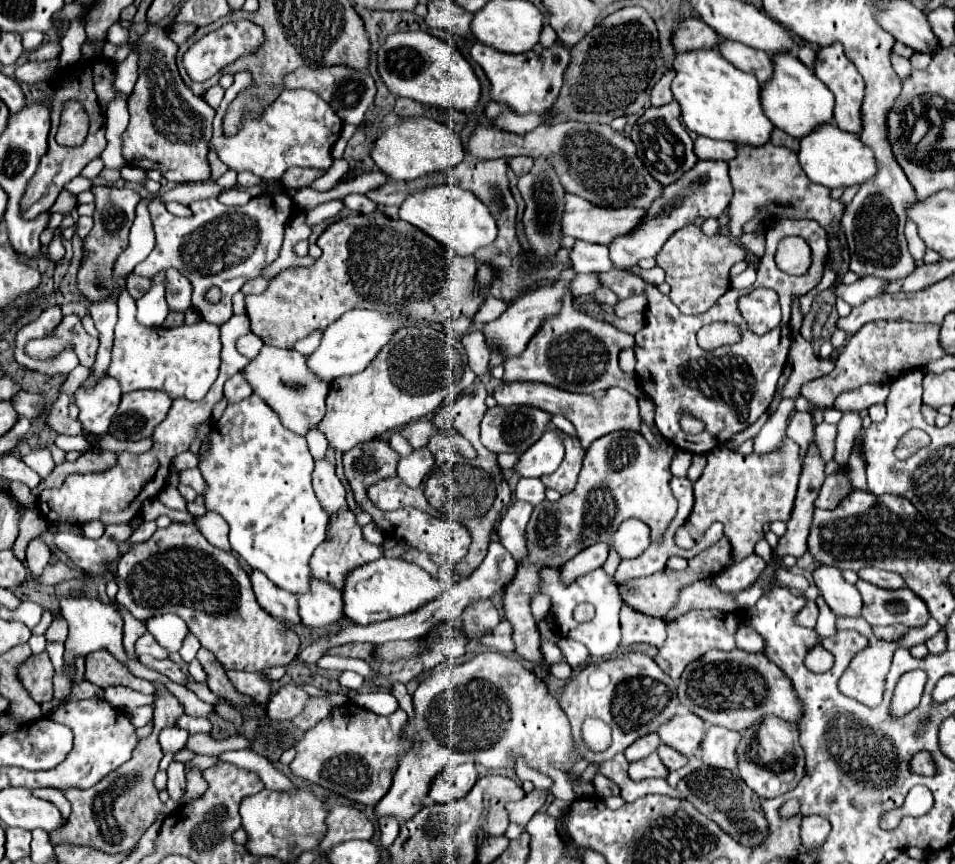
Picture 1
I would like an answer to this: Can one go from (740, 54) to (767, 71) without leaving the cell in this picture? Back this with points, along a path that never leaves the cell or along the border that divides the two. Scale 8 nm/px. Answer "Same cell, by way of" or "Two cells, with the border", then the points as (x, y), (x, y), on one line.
Same cell, by way of (755, 62)

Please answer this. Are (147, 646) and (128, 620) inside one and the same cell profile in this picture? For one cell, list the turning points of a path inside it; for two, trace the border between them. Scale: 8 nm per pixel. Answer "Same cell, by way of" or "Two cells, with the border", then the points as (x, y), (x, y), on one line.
Two cells, with the border (136, 657), (135, 643), (137, 642), (137, 639), (141, 637), (141, 635), (144, 635), (146, 632), (148, 632)

